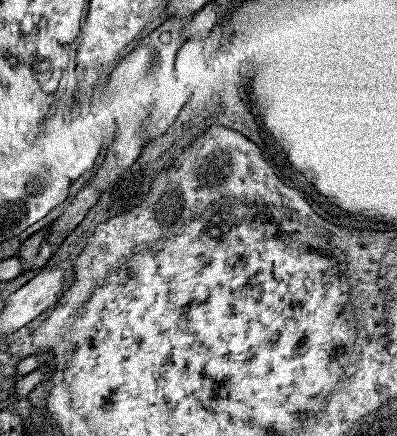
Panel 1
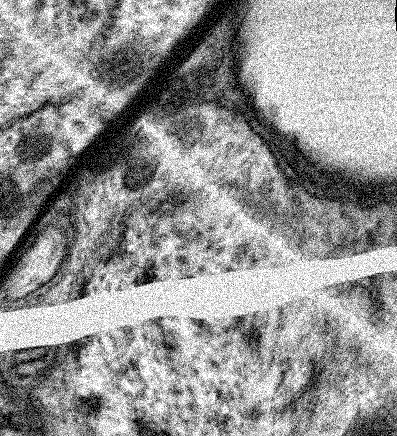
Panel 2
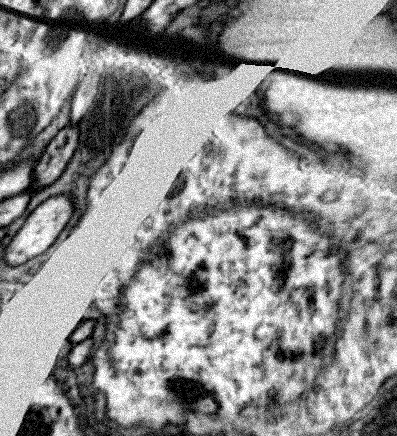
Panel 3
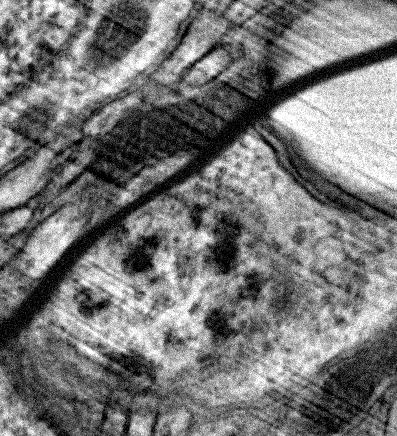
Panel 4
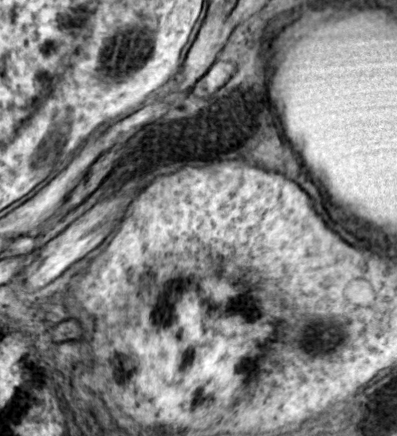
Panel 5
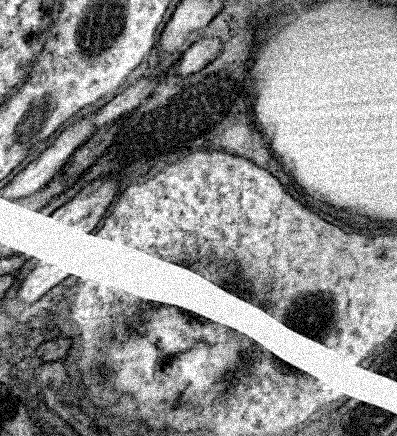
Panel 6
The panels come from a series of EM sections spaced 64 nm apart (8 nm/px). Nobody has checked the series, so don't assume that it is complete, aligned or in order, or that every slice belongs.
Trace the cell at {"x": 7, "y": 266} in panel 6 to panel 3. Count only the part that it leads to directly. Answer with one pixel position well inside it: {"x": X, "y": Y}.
{"x": 3, "y": 214}

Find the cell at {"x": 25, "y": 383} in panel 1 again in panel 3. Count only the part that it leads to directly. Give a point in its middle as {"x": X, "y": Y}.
{"x": 78, "y": 356}

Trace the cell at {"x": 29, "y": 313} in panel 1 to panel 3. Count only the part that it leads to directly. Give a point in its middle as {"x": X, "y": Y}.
{"x": 42, "y": 229}

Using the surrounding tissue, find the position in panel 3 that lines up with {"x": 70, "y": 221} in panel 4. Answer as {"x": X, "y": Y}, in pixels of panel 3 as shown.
{"x": 68, "y": 199}

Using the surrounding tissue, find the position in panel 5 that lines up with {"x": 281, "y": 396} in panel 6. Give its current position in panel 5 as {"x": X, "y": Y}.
{"x": 305, "y": 379}

